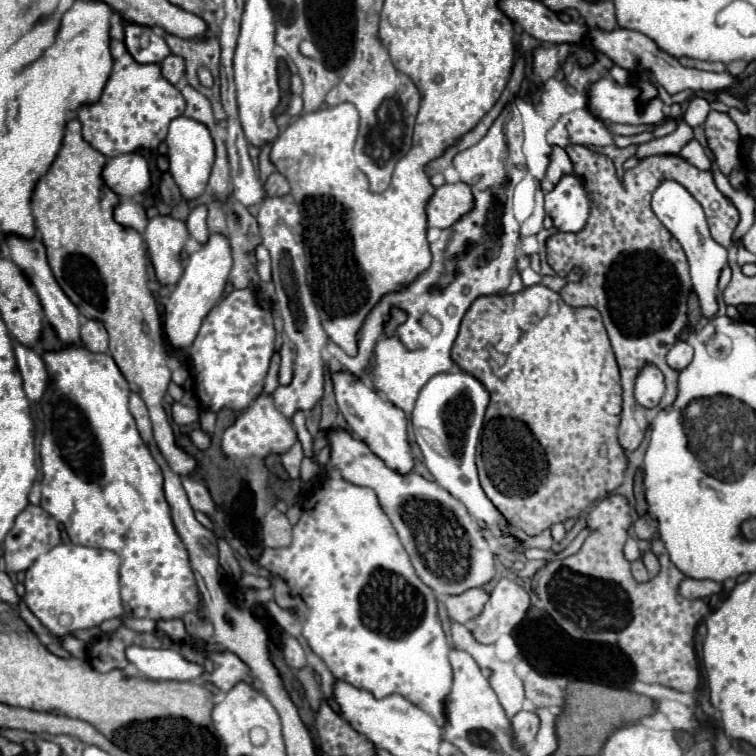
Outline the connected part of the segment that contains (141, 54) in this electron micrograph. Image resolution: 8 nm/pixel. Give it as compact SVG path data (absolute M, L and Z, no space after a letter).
M134 22L124 24L124 44L130 56L140 64L160 64L170 54L170 48L160 34L156 34L150 26Z

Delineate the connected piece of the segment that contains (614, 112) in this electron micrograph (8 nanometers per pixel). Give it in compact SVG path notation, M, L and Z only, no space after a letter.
M610 76L600 78L590 84L588 90L588 110L600 118L620 124L662 124L662 100L654 98L646 104L644 112L636 110L636 96L640 90L636 86L620 86Z

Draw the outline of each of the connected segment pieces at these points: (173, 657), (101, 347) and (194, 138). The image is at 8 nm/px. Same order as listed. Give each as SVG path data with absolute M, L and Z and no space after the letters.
M128 646L126 660L148 680L192 682L204 674L204 666L190 662L176 648L142 648Z
M86 320L80 328L82 346L90 352L106 352L108 350L108 332L96 320Z
M178 116L172 120L166 136L167 155L170 158L170 174L174 176L176 186L184 200L196 200L208 184L210 170L214 164L214 142L208 128L202 122L196 122L186 116Z

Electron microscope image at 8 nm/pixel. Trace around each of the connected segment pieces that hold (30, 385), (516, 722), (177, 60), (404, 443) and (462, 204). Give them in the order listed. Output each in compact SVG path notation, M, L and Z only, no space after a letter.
M16 344L16 360L18 368L24 380L24 392L30 400L40 400L48 386L48 372L42 356L38 356L36 350L26 348L22 344Z
M520 710L514 718L512 718L512 728L514 728L514 744L516 746L526 746L534 740L536 732L540 726L540 718L536 712L526 712Z
M170 54L170 56L160 64L160 68L162 68L162 76L164 76L168 82L172 82L172 84L176 84L176 82L184 76L184 72L186 72L184 60L182 60L180 56L176 56L176 54Z
M338 372L332 376L332 380L334 380L334 394L336 394L338 408L344 414L352 436L362 440L394 472L398 472L398 474L412 472L414 454L412 454L412 448L408 442L408 432L406 432L408 422L406 422L404 412L398 406L394 406L392 402L384 400L374 388L370 388L360 378L354 378L352 374Z
M464 182L444 184L434 190L430 200L426 202L428 226L432 228L450 228L462 214L472 208L472 192Z

